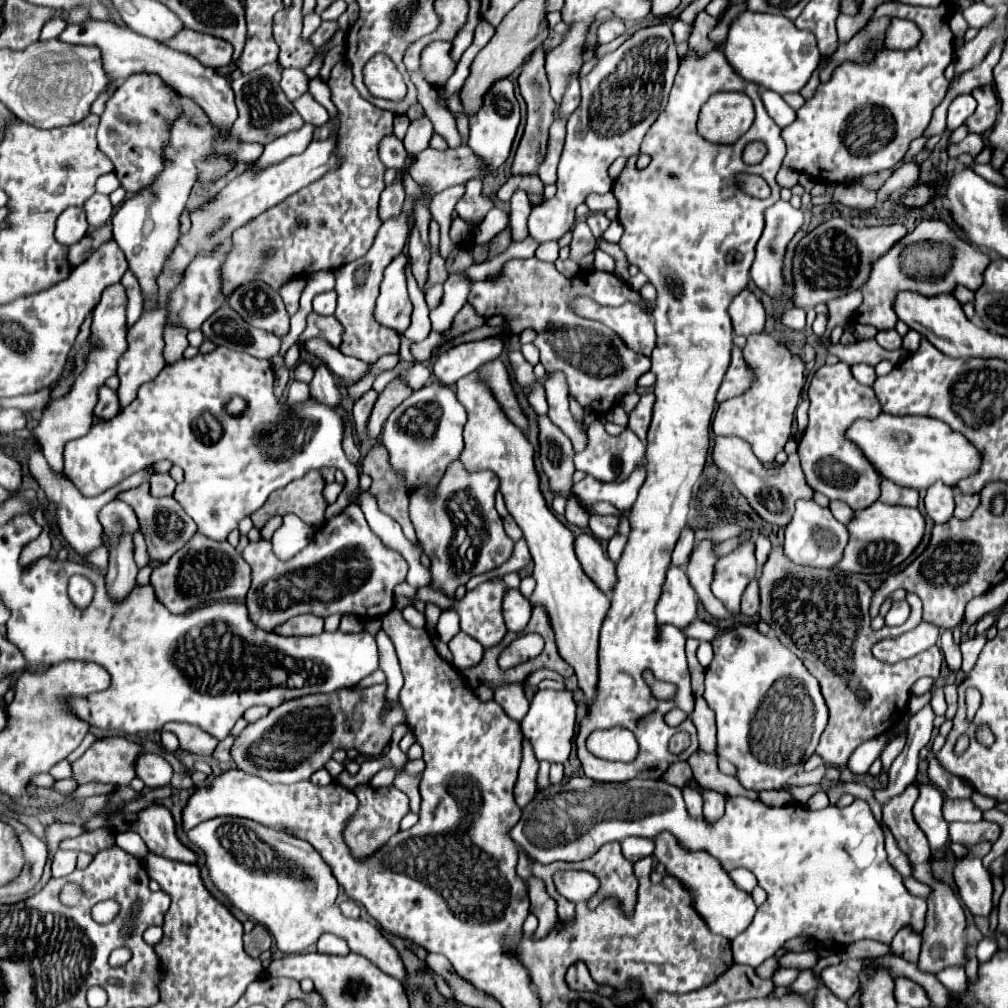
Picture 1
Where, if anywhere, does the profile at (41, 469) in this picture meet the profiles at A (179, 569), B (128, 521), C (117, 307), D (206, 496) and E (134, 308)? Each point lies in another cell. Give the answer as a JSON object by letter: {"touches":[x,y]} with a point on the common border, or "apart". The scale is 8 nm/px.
{"A":"apart","B":{"touches":[98,513]},"C":{"touches":[49,462]},"D":{"touches":[106,489]},"E":"apart"}

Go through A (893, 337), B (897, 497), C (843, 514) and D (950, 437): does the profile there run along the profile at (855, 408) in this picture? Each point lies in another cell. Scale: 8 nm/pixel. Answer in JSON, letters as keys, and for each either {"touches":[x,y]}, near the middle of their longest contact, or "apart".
{"A":"apart","B":{"touches":[879,489]},"C":{"touches":[844,502]},"D":{"touches":[859,448]}}

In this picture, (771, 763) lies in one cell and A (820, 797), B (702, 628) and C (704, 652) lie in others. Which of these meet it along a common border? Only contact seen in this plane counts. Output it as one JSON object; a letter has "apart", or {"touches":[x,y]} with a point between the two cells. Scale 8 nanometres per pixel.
{"A":"apart","B":{"touches":[715,636]},"C":{"touches":[713,655]}}

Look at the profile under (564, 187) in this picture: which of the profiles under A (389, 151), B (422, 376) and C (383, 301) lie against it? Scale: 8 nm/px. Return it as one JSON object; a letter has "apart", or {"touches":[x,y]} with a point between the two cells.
{"A":"apart","B":"apart","C":"apart"}

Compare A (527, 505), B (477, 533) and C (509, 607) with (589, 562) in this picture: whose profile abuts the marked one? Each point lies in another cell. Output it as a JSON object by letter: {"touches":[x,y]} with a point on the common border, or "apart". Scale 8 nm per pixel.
{"A":{"touches":[584,570]},"B":"apart","C":"apart"}

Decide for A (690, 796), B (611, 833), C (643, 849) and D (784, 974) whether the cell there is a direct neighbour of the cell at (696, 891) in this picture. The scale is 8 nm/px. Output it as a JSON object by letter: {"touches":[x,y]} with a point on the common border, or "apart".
{"A":"apart","B":{"touches":[693,850]},"C":{"touches":[654,848]},"D":"apart"}

